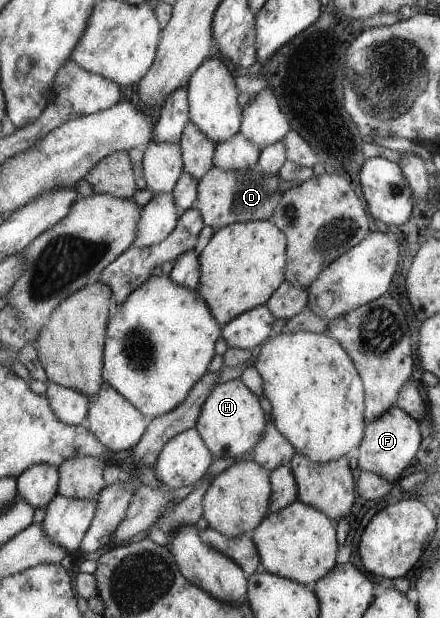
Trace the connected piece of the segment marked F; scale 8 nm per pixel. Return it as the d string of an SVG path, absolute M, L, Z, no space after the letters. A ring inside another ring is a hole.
M396 404L385 414L366 424L366 436L359 447L359 467L362 471L380 474L392 483L404 483L406 475L411 472L410 466L416 464L413 460L423 444L421 440L423 434L419 428L419 420Z

